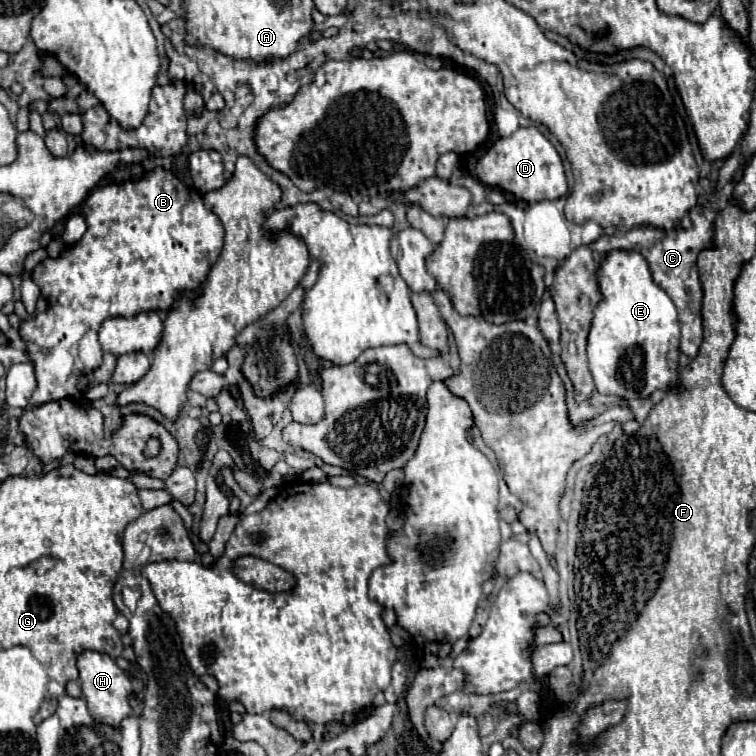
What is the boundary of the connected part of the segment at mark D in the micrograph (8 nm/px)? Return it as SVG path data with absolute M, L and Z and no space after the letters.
M518 129L512 137L498 139L488 153L478 161L476 175L484 185L510 191L526 203L538 203L542 199L560 199L568 193L568 183L562 167L562 159L554 145L536 129Z

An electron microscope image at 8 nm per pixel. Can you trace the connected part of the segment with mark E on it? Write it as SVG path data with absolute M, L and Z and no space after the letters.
M610 251L598 273L598 287L602 301L594 309L594 319L588 335L588 365L594 377L598 393L618 395L626 401L638 397L650 397L656 389L670 389L678 381L678 345L680 345L680 323L676 307L670 297L652 281L646 259L638 251Z

